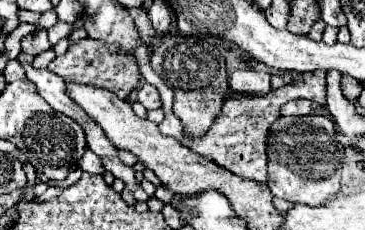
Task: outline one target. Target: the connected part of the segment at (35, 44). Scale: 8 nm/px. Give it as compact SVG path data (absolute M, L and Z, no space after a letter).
M45 30L37 32L35 36L25 36L23 42L21 42L21 50L31 54L31 56L37 56L39 52L49 50L49 48L51 48L51 44L47 42L47 32Z

